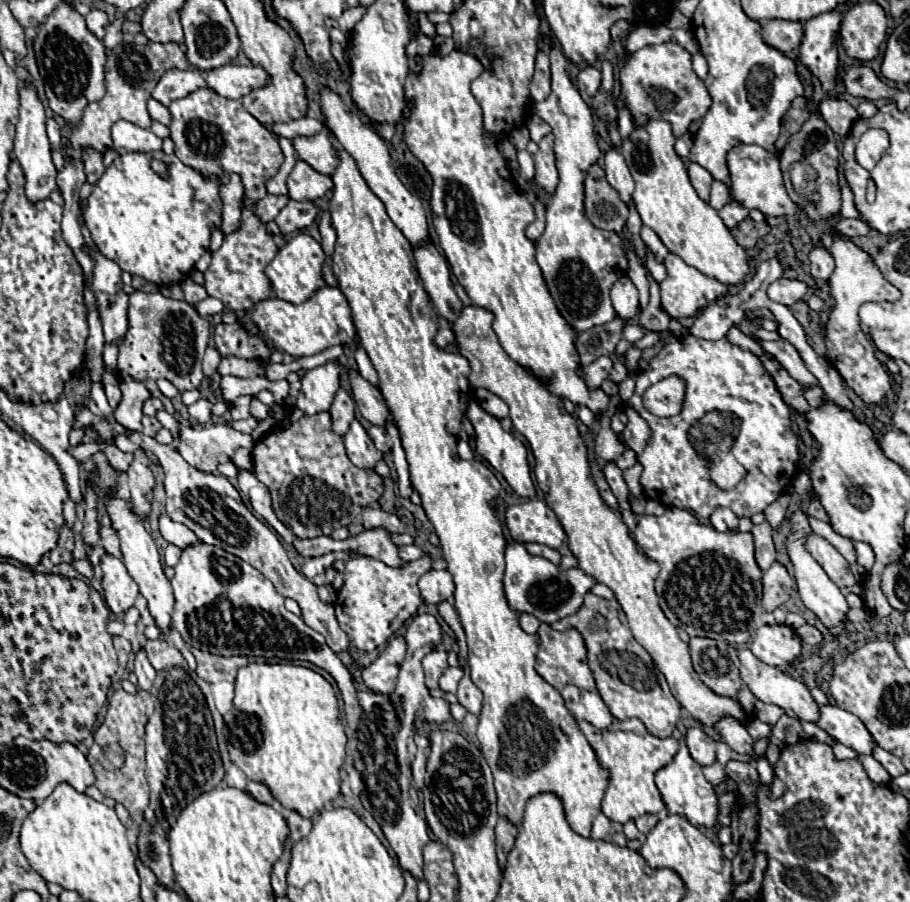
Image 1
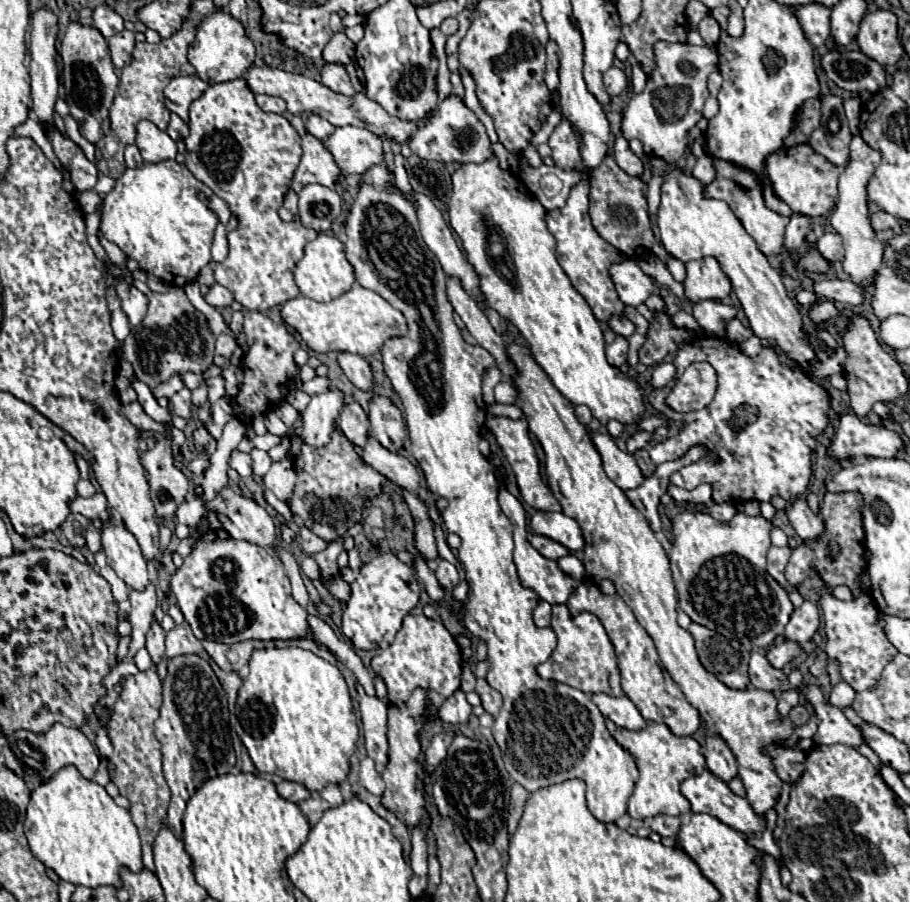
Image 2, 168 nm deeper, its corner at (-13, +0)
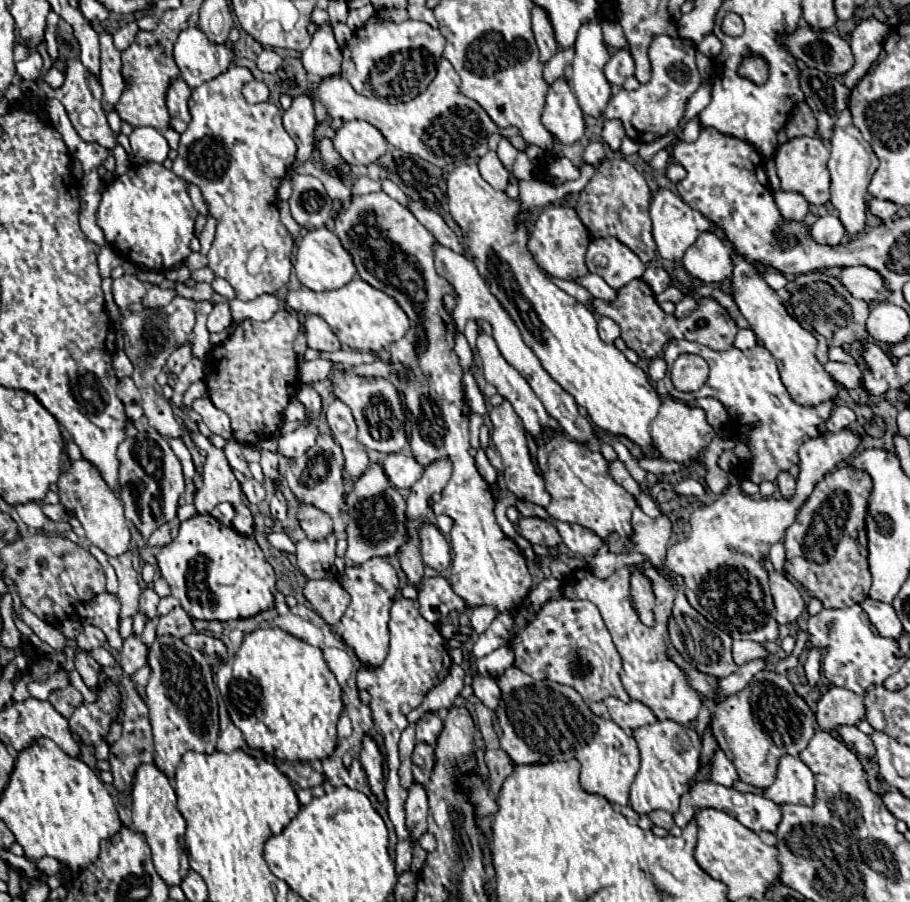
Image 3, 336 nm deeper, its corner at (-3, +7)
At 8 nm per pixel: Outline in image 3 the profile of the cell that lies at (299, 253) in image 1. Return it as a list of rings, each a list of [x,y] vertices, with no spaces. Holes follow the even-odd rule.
[[[326,227],[312,229],[298,241],[294,271],[298,275],[298,281],[312,291],[340,289],[356,277],[356,265],[352,261],[352,255],[342,247],[340,239],[332,231],[328,231]]]

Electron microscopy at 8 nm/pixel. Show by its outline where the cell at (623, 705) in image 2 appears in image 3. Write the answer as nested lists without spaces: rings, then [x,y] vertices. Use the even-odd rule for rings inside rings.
[[[608,697],[604,699],[608,711],[610,711],[610,717],[624,729],[624,731],[634,731],[642,725],[652,725],[656,723],[658,719],[654,717],[654,713],[640,701],[632,701],[632,703],[622,703],[614,697]]]

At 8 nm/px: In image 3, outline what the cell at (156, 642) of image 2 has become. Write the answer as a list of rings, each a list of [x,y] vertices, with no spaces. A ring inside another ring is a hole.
[[[146,585],[144,591],[142,591],[142,595],[140,595],[140,611],[148,619],[156,617],[156,605],[158,605],[158,601],[160,601],[160,597],[156,595],[156,591],[150,585]]]

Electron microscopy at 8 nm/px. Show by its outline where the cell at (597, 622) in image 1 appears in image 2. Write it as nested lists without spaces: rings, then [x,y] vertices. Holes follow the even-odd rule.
[[[586,580],[570,596],[568,610],[570,610],[572,618],[578,616],[580,612],[592,612],[600,618],[602,626],[606,628],[606,632],[614,644],[614,652],[616,652],[616,660],[618,660],[618,668],[620,668],[622,690],[636,704],[636,708],[640,710],[640,714],[646,720],[662,722],[678,736],[692,736],[700,728],[698,710],[686,702],[682,690],[676,686],[676,682],[670,678],[670,674],[660,666],[660,658],[658,658],[652,638],[648,638],[646,630],[638,624],[632,610],[626,606],[626,602],[618,594],[606,596],[596,588],[594,582]]]

